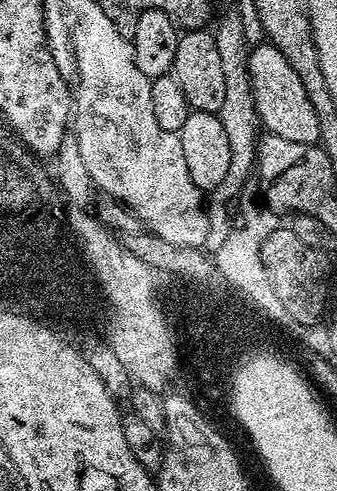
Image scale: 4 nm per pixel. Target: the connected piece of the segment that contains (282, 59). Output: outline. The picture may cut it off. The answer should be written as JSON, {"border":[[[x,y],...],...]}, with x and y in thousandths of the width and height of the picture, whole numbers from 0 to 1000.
{"border":[[[777,81],[736,104],[736,132],[766,251],[795,271],[840,277],[840,285],[875,285],[875,293],[929,297],[950,291],[947,236],[935,236],[911,179],[899,179],[899,163],[887,163],[887,147],[864,138],[852,114],[792,81]]]}

